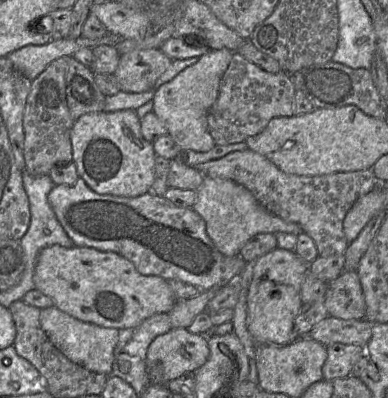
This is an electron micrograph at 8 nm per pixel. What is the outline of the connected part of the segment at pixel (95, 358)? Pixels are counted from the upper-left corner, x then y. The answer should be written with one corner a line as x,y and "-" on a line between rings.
55,305
41,309
40,324
52,344
72,362
95,373
112,376
114,350
119,330
83,322
59,310

